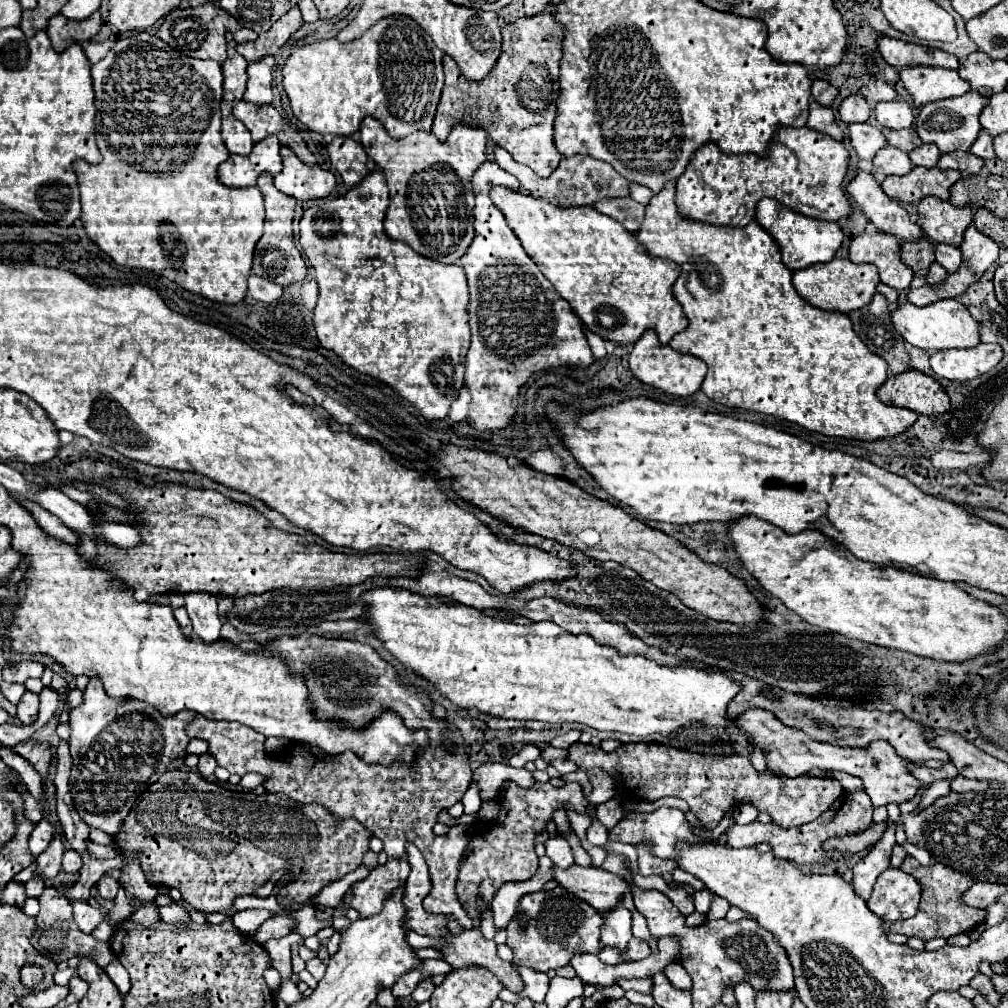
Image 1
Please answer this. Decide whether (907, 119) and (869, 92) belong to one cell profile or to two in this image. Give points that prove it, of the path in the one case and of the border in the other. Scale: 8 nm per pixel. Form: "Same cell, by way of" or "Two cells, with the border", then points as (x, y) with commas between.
Two cells, with the border (873, 107), (876, 106), (877, 103), (894, 101), (896, 98), (898, 98)

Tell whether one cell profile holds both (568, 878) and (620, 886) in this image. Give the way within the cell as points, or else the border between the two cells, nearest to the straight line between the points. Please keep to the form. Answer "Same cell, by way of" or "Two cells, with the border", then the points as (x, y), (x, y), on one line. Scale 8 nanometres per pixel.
Same cell, by way of (571, 882)

